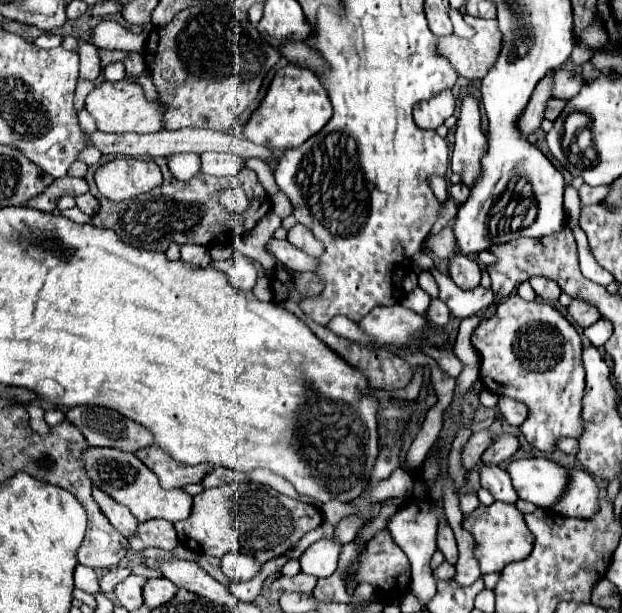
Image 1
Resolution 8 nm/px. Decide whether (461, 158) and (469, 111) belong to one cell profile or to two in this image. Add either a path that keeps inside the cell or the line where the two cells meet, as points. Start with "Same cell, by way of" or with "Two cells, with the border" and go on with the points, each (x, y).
Same cell, by way of (468, 152)

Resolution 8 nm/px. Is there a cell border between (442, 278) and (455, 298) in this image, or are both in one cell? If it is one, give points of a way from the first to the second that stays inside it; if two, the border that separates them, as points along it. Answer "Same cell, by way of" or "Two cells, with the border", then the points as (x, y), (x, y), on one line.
Same cell, by way of (457, 297)

